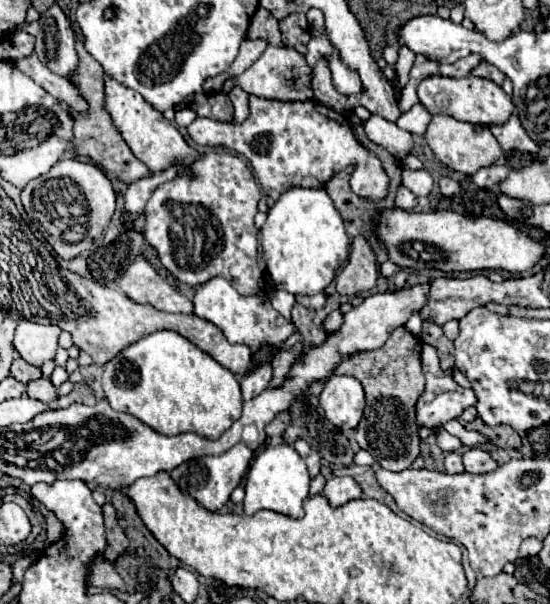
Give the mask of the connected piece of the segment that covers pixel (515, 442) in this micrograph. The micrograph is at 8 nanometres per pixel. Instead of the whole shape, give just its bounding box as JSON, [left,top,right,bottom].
[464,418,522,450]

